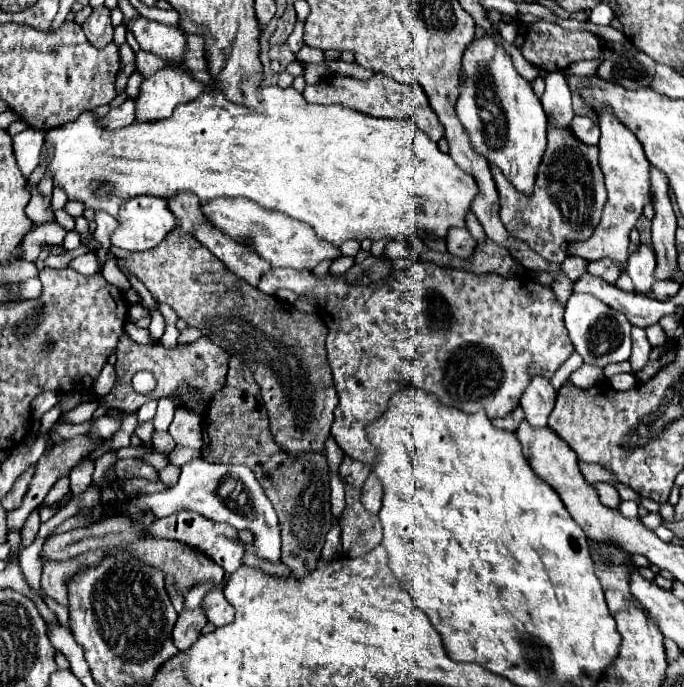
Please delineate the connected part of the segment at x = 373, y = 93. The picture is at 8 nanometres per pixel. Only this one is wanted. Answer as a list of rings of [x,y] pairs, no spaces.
[[[374,74],[370,80],[356,80],[348,76],[328,76],[314,86],[306,86],[302,94],[312,104],[342,104],[356,112],[376,116],[376,118],[412,118],[412,122],[420,130],[424,130],[434,142],[438,142],[444,136],[444,128],[438,116],[432,112],[420,84],[400,84],[394,78],[384,74]]]

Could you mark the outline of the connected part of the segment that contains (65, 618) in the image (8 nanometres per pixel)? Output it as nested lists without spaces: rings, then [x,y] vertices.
[[[44,596],[44,600],[46,600],[48,608],[52,608],[52,612],[58,616],[58,622],[60,622],[64,628],[70,628],[70,614],[68,614],[68,608],[56,604],[56,602],[54,602],[52,598],[48,598],[48,596]]]

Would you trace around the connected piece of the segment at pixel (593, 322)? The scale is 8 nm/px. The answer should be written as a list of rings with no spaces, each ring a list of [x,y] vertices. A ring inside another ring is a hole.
[[[574,292],[566,302],[564,324],[568,328],[568,334],[576,352],[584,358],[586,364],[606,366],[610,362],[624,362],[630,358],[630,350],[632,350],[630,320],[622,312],[612,310],[608,304],[604,304],[596,296]]]

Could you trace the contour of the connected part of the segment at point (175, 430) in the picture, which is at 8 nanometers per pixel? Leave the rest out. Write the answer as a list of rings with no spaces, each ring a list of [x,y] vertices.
[[[176,408],[174,422],[170,424],[168,432],[174,436],[176,444],[186,448],[200,448],[202,446],[202,432],[200,432],[200,416],[188,412],[186,408]]]

